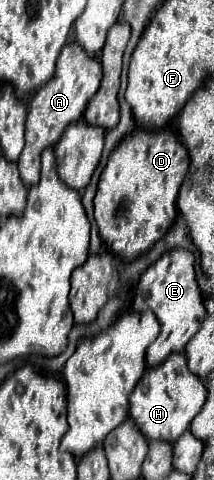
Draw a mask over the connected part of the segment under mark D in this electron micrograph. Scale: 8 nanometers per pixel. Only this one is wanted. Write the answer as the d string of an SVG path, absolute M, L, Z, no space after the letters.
M137 130L129 138L125 138L125 142L121 142L119 148L111 154L101 174L97 196L95 196L95 222L103 242L117 256L125 260L135 260L167 234L169 226L177 216L177 192L181 188L187 168L189 168L187 150L177 140L177 136L169 130L159 130L159 132Z

